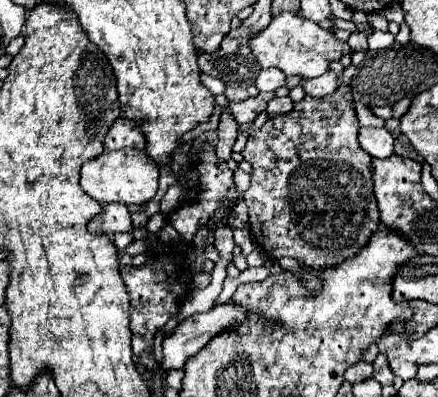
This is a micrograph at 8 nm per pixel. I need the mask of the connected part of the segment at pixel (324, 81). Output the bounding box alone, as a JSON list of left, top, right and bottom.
[301,71,339,97]

